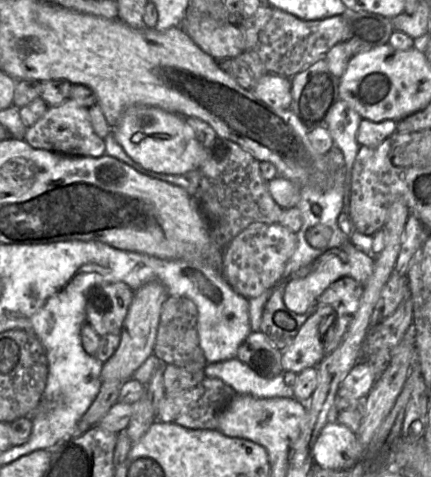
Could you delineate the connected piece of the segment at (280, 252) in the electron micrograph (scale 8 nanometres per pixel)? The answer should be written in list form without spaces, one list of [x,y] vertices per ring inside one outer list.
[[[253,223],[233,238],[224,250],[221,273],[231,288],[238,294],[248,300],[258,297],[282,279],[285,266],[294,253],[296,244],[296,233],[290,231],[285,226],[280,224]]]

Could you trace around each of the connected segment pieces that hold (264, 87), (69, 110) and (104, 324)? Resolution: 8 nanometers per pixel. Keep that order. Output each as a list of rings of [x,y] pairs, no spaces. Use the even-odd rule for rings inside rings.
[[[267,73],[252,90],[266,105],[277,109],[290,109],[292,102],[291,79]]]
[[[73,99],[48,107],[44,115],[27,128],[25,141],[35,149],[43,149],[68,156],[100,157],[105,155],[105,142],[93,130],[89,108]]]
[[[123,282],[95,284],[86,291],[86,319],[97,335],[120,332],[133,293]]]

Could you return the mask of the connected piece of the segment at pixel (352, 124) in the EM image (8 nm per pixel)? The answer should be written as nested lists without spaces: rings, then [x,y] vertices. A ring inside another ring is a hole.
[[[342,99],[332,106],[327,114],[325,127],[329,130],[334,144],[343,152],[349,170],[358,154],[360,144],[357,142],[357,131],[362,117]]]

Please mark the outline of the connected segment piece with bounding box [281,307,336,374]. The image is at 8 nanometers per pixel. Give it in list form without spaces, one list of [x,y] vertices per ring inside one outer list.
[[[331,307],[318,309],[301,326],[292,343],[282,352],[282,367],[284,371],[300,373],[308,367],[317,365],[326,356],[323,347],[324,335],[319,334],[321,321],[329,317],[329,322],[336,321],[334,310]]]

